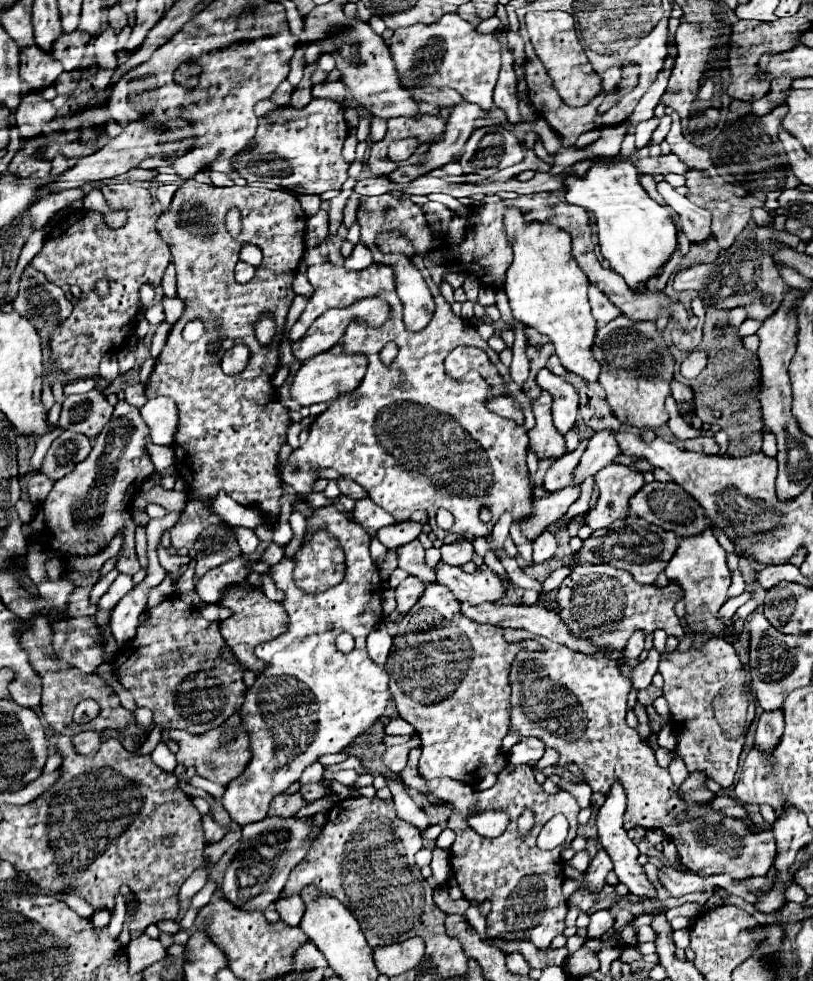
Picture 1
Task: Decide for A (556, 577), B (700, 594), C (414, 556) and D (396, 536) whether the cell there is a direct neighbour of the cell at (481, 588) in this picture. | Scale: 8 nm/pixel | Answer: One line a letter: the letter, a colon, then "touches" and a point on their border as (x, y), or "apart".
A: apart
B: apart
C: touches (434, 574)
D: apart

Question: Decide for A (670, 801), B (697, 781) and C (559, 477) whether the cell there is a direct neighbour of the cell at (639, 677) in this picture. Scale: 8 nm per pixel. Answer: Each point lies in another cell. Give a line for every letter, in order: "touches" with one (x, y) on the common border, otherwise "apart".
A: touches (630, 678)
B: apart
C: apart

